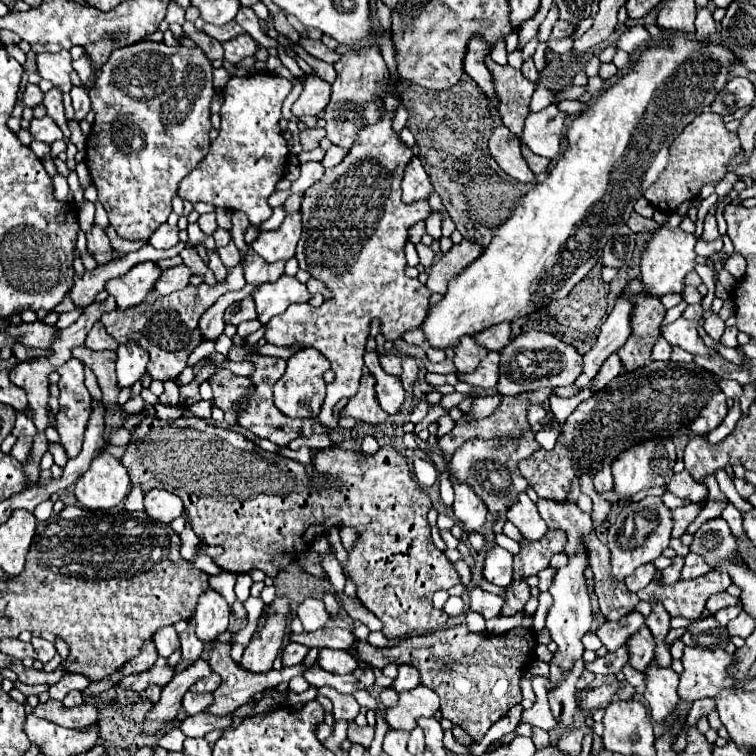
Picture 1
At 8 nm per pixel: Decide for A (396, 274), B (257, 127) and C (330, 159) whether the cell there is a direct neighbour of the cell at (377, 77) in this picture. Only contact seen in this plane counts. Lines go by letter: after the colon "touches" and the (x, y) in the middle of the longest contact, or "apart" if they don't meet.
A: touches (356, 137)
B: apart
C: touches (340, 147)

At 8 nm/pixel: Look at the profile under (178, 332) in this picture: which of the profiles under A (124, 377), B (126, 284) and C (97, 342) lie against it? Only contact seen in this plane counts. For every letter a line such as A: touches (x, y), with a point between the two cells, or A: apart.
A: touches (141, 348)
B: touches (136, 305)
C: touches (109, 333)

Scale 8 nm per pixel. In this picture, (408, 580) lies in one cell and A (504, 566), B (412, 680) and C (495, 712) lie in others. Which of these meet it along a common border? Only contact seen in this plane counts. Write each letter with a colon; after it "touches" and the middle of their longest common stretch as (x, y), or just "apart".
A: apart
B: apart
C: touches (418, 635)

